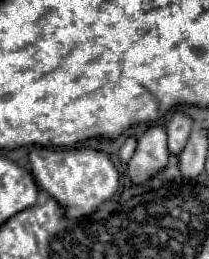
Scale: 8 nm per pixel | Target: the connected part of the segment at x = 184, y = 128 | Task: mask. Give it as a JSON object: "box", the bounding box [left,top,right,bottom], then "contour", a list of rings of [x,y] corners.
{"box":[166,110,192,154],"contour":[[[176,110],[166,124],[166,132],[168,132],[168,150],[172,154],[180,154],[192,132],[192,118]]]}

